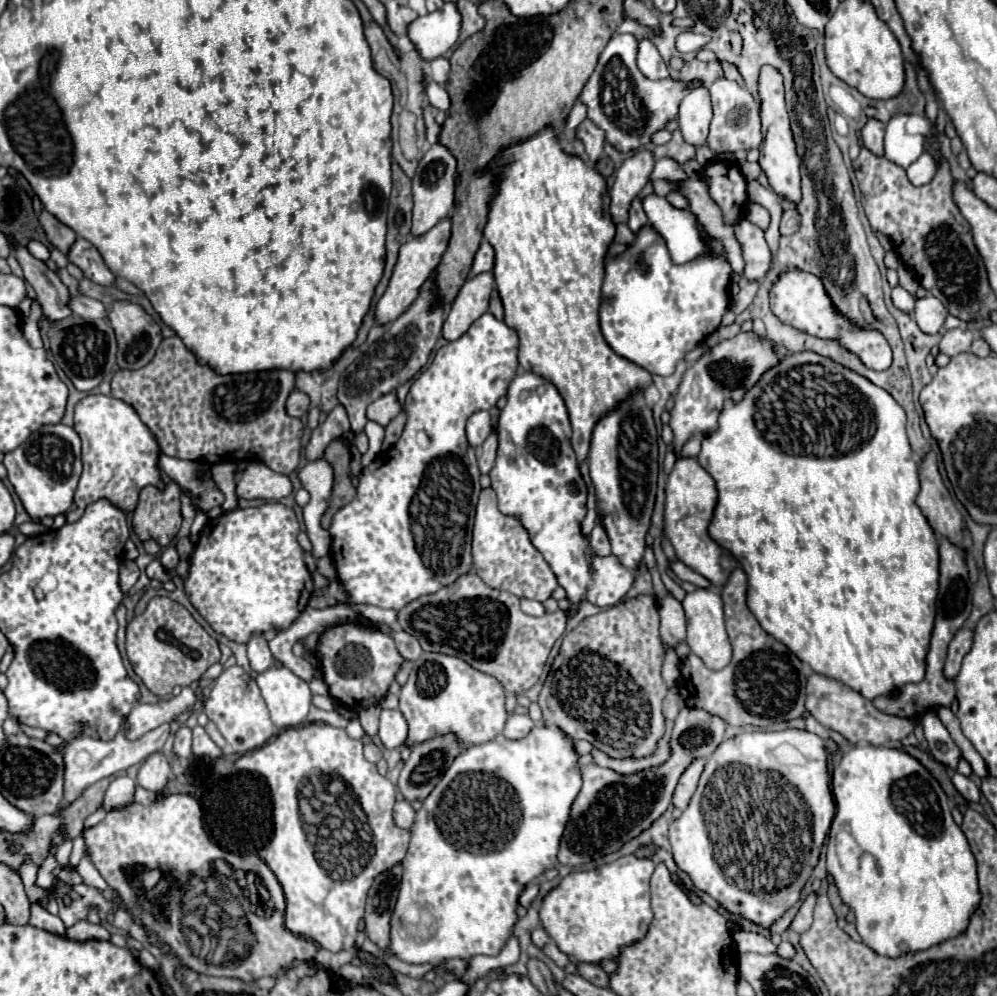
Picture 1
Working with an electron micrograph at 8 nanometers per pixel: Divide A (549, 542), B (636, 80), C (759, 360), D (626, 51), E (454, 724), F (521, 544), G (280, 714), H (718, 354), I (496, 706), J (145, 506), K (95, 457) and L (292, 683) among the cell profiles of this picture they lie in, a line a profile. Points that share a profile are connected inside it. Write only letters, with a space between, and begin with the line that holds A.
A
B D
C H
E I
F
G L
J
K

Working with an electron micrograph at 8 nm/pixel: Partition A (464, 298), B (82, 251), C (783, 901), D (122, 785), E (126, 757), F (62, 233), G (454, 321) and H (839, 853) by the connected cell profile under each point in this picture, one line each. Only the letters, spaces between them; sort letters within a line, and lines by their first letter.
A G
B
C
D
E
F
H

